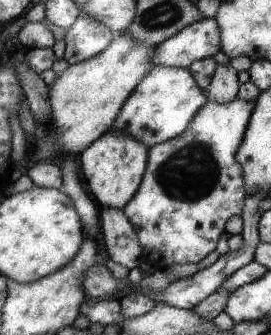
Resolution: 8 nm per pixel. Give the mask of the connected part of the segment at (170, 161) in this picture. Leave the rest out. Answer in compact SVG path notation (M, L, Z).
M237 98L224 103L207 99L185 131L149 148L142 184L134 198L122 209L138 236L143 260L151 263L156 270L163 271L173 264L198 263L211 250L215 250L221 234L225 232L225 222L233 215L242 214L247 195L246 179L242 175L243 169L237 154L253 109L254 102Z

